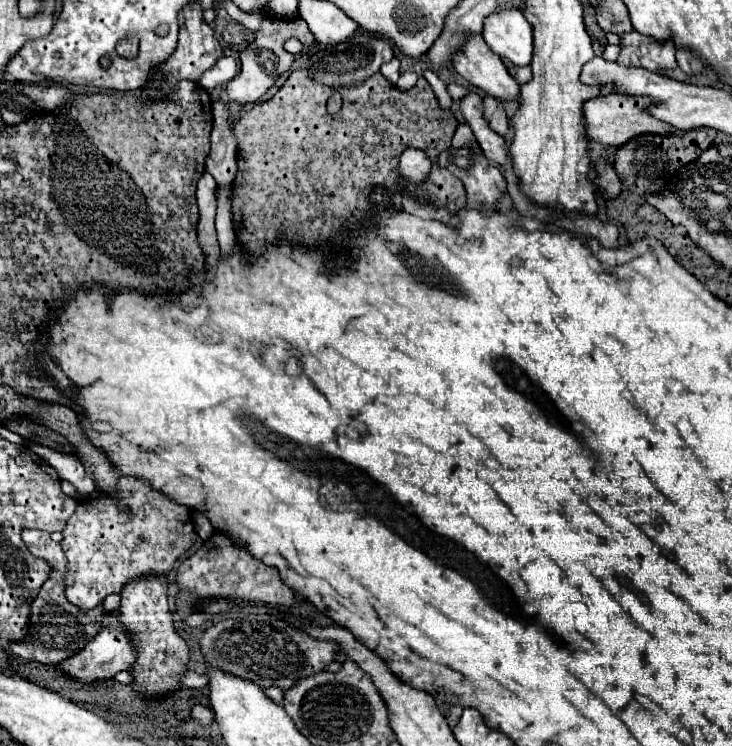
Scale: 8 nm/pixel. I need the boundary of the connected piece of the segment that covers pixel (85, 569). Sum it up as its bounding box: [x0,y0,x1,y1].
[60,476,198,610]

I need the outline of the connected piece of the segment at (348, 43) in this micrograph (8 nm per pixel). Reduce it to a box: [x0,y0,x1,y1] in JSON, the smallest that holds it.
[306,28,394,86]

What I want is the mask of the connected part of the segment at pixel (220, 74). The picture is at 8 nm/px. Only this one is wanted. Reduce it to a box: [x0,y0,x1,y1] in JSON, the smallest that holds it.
[200,56,238,92]

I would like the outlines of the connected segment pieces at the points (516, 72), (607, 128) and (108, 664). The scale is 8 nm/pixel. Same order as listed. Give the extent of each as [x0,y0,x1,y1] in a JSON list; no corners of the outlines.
[[504,60,532,84],[584,94,674,148],[56,626,136,684]]

